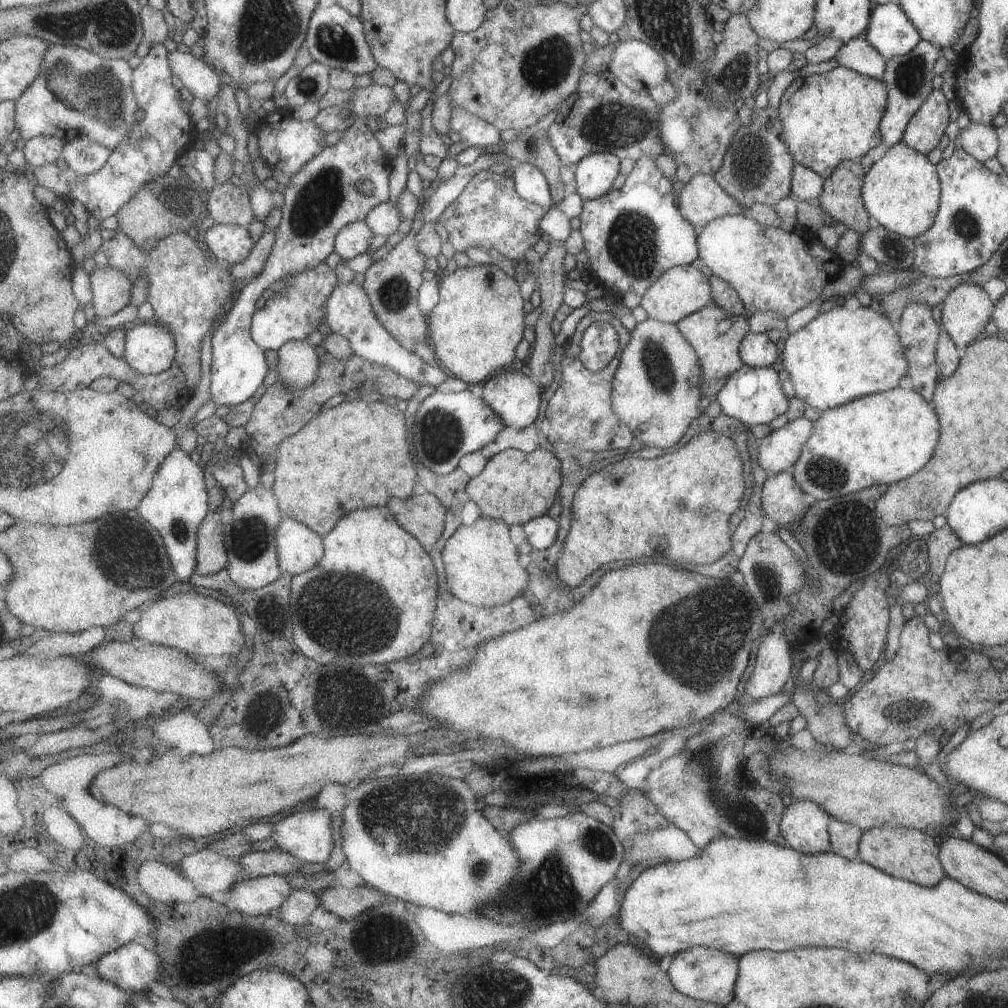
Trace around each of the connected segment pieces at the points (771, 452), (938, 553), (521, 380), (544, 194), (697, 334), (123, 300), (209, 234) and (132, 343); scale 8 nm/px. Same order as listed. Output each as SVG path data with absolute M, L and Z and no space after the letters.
M795 418L757 440L757 464L768 476L787 470L799 458L803 442L813 429L807 418Z
M947 526L933 528L930 535L925 538L925 542L928 549L929 575L933 582L941 577L951 550L960 548L962 543Z
M505 370L483 386L483 400L499 414L507 428L523 430L539 418L544 389L527 374Z
M519 163L512 170L516 190L528 202L539 204L548 210L553 207L554 199L546 175L537 166Z
M710 304L675 322L675 328L697 356L701 370L699 374L701 398L716 397L729 376L743 365L738 349L741 338L749 333L747 319L741 315L729 315L725 310Z
M108 265L98 268L90 274L94 291L94 312L99 318L117 314L131 304L133 284L123 270Z
M215 223L206 231L206 244L219 261L241 264L251 256L255 240L246 227Z
M142 321L126 331L125 360L139 374L157 375L174 367L178 347L169 326Z

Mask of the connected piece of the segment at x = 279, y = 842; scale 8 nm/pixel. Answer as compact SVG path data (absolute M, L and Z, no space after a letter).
M312 808L303 810L303 812L295 812L273 824L270 839L273 841L273 849L285 850L285 852L293 854L295 858L309 864L325 864L329 862L331 852L335 848L331 810Z

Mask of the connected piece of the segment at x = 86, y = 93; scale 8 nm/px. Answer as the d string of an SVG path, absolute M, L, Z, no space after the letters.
M51 46L35 82L23 92L16 104L16 126L21 142L37 136L51 136L63 141L80 135L97 140L112 152L127 141L137 122L139 102L134 92L134 70L123 59L107 60L71 46Z

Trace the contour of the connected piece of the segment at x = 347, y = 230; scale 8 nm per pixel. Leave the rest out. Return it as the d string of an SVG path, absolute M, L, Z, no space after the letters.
M359 221L345 226L339 232L335 242L335 252L344 260L352 260L357 256L370 252L369 246L373 242L374 231L367 226L367 222Z

